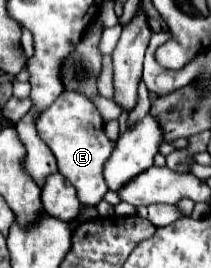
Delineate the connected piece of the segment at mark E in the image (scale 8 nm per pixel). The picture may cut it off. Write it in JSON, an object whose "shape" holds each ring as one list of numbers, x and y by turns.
{"shape":[[64,90,60,98,52,106,48,106,40,114,40,118,36,118,36,128,38,136,48,144,48,148,56,156,60,174,70,180,70,184,76,188,80,202,96,206,108,192,102,178,102,168,114,150,114,142,106,138,104,122,90,98,74,90]]}

